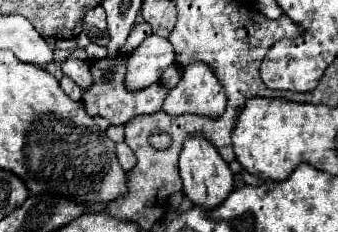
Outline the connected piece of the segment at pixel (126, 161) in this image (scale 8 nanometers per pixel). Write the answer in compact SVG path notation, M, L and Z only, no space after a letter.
M119 143L117 145L117 157L119 157L119 161L121 161L121 167L125 169L125 171L131 171L133 167L135 167L135 163L137 163L137 159L135 159L135 153L131 151L131 147L127 145L127 143Z

